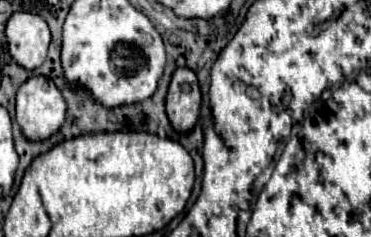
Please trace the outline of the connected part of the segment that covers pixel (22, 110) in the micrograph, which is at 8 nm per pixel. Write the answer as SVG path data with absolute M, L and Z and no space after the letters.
M30 77L16 93L16 121L30 141L44 141L54 135L64 121L66 103L54 81Z

